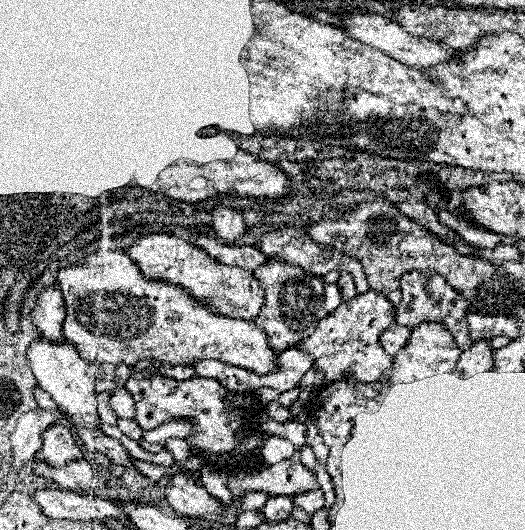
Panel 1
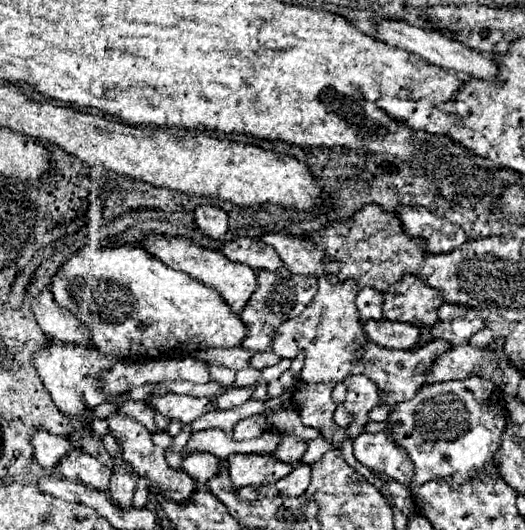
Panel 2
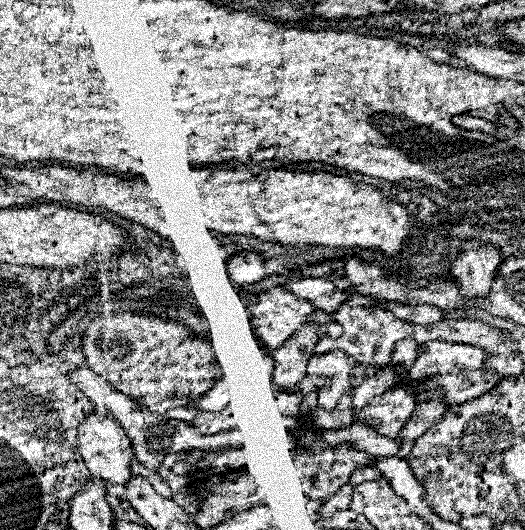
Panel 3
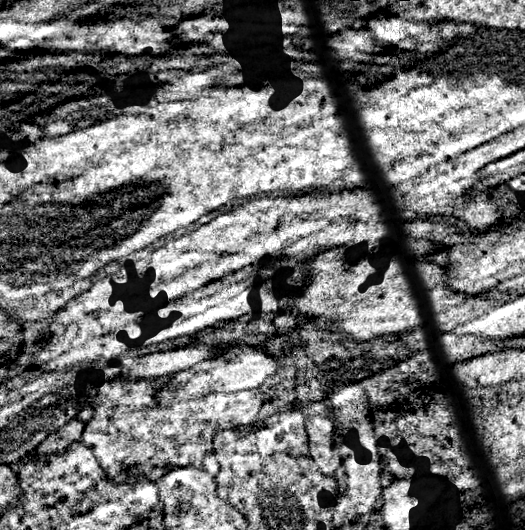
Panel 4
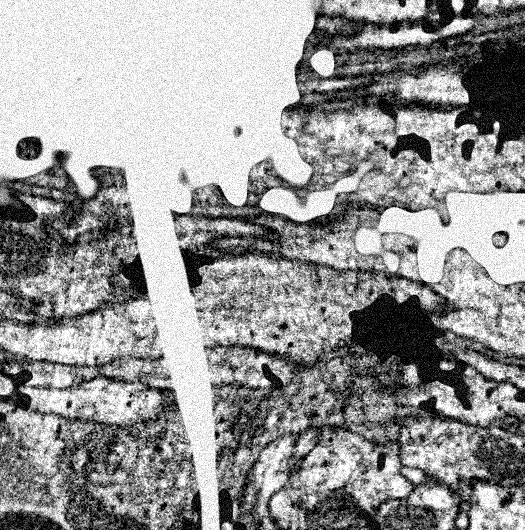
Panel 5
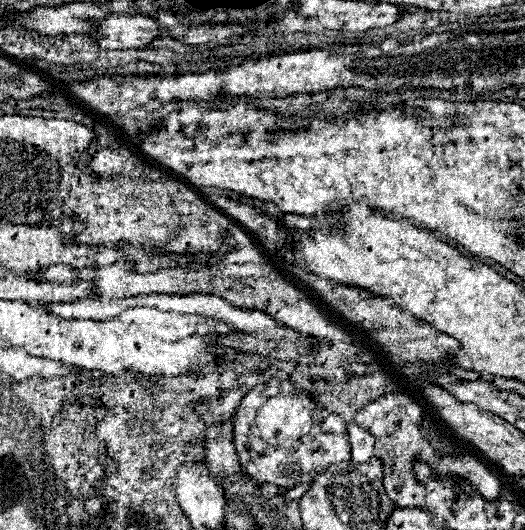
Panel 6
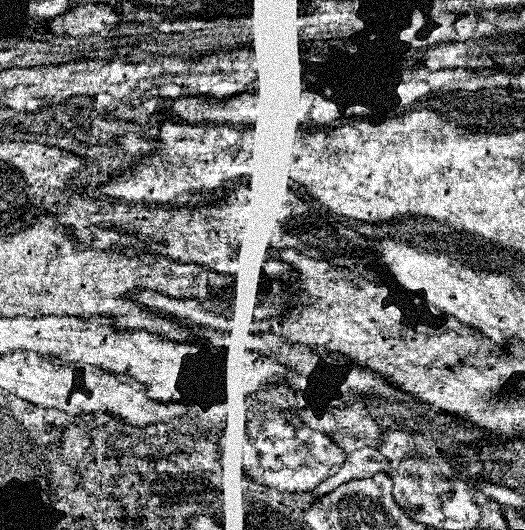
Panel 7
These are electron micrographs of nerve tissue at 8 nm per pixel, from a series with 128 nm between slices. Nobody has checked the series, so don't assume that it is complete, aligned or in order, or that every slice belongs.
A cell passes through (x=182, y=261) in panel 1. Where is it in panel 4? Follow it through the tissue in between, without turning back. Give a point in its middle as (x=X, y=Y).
(x=240, y=366)

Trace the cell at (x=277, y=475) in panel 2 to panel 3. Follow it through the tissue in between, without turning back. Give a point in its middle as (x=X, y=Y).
(x=259, y=519)

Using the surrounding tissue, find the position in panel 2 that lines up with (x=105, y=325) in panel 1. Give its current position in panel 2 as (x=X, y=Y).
(x=92, y=306)

